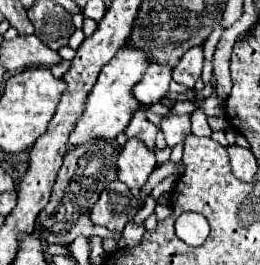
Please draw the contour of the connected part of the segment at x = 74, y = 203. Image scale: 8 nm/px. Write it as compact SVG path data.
M92 139L86 145L78 145L76 149L72 147L66 157L64 157L64 165L56 177L54 189L52 189L52 197L48 201L48 205L40 211L38 219L36 219L36 229L34 235L42 237L46 243L54 243L54 245L70 245L76 237L90 237L90 235L98 235L102 239L106 237L116 237L120 239L120 235L110 233L108 229L96 229L96 225L92 225L90 221L90 211L96 205L100 193L104 191L104 187L108 183L112 183L116 179L116 163L114 163L114 151L120 151L120 147L114 147L112 141L104 141L104 139Z

